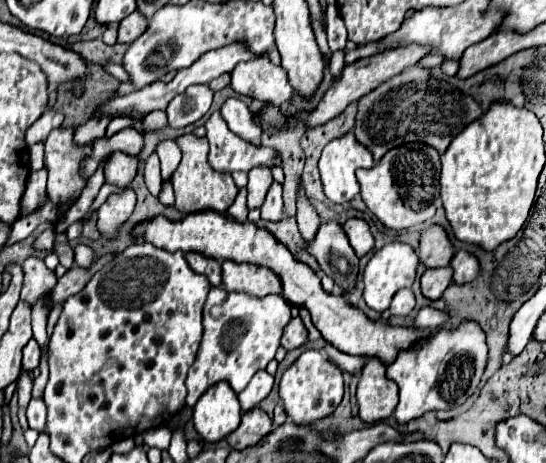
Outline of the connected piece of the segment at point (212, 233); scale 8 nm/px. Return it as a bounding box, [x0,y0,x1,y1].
[132,210,448,364]

